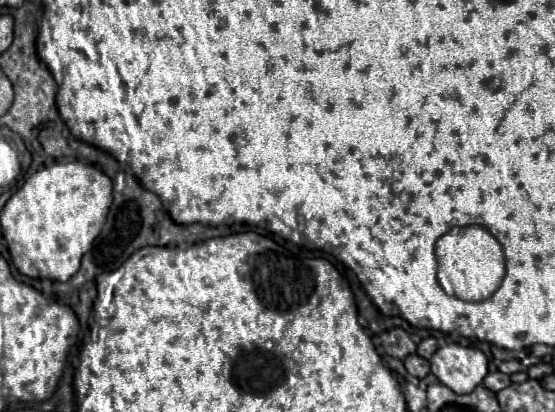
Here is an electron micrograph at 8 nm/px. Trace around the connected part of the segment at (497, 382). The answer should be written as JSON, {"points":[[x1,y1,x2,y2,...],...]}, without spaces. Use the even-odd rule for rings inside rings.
{"points":[[495,371,495,373,489,373,487,375,487,379,483,379,483,385,487,387,487,389,491,389,491,391,501,391,503,387,509,387,509,383,511,383,511,379,509,379,509,375,505,375,505,373,501,373,501,371]]}

